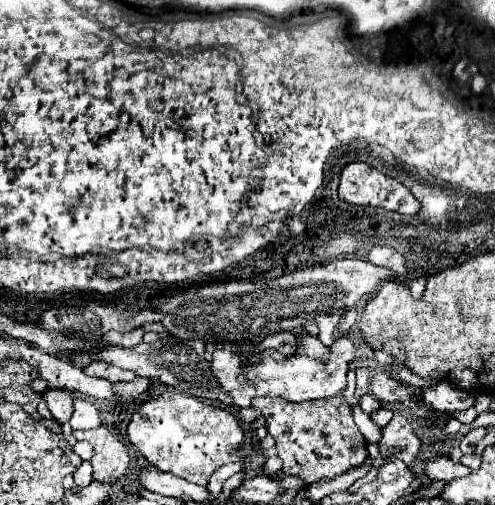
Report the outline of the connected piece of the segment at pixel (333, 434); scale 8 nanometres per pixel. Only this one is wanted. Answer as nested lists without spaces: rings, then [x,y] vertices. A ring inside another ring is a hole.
[[[341,391],[332,398],[306,400],[300,404],[276,396],[252,398],[250,408],[258,410],[266,418],[268,434],[276,440],[278,458],[284,462],[284,474],[300,476],[306,484],[312,484],[322,478],[334,478],[368,458],[366,440],[354,424],[353,406],[344,400],[343,393]]]

